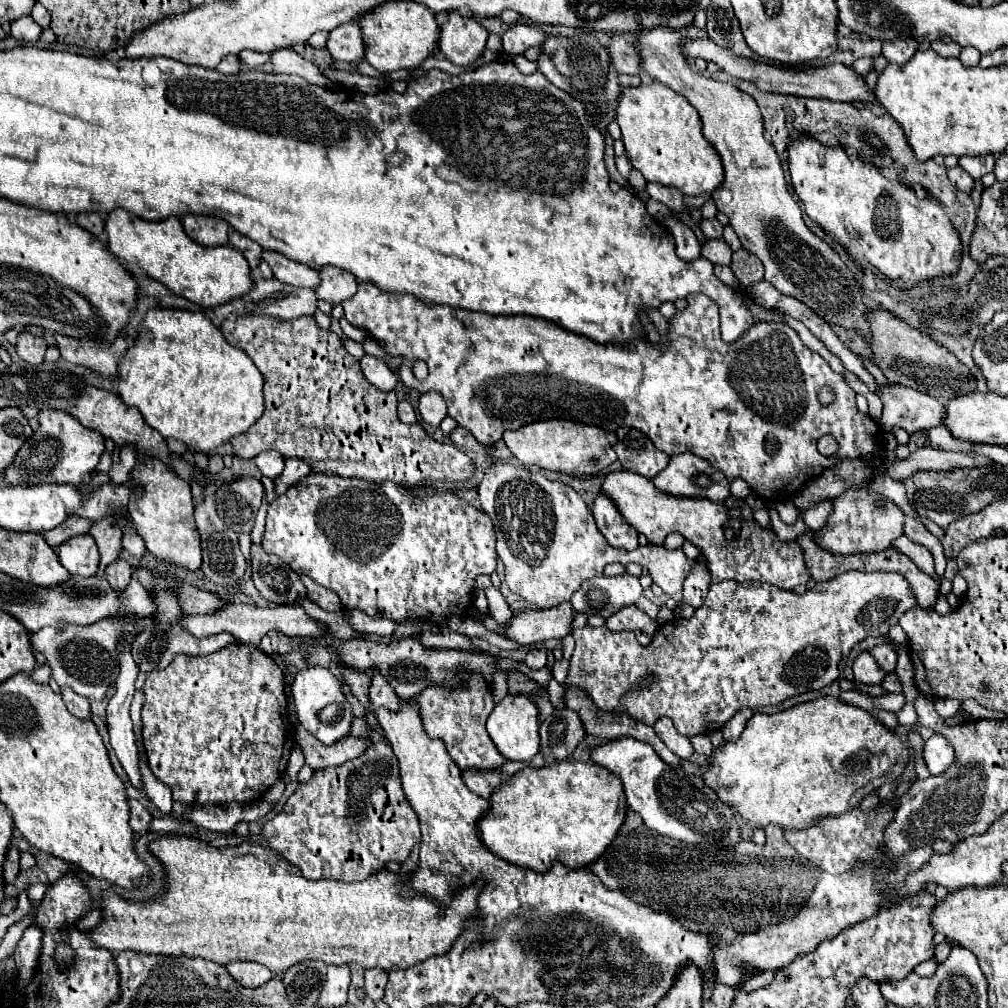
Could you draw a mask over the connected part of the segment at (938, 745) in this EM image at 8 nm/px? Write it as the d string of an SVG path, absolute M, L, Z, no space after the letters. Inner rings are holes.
M934 733L924 743L922 757L924 757L930 773L932 775L940 775L940 773L944 773L952 765L952 761L954 761L954 749L952 749L952 745L940 733Z

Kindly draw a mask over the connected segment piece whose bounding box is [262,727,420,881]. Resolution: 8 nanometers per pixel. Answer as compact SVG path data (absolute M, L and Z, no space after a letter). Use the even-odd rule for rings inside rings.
M370 727L368 749L364 755L346 761L340 767L316 769L312 779L300 783L294 795L286 801L282 811L266 823L262 829L264 843L278 849L286 861L296 865L308 879L342 879L342 881L364 881L374 871L384 869L388 861L404 863L410 849L420 843L420 825L414 809L402 793L398 761L388 745L382 731Z

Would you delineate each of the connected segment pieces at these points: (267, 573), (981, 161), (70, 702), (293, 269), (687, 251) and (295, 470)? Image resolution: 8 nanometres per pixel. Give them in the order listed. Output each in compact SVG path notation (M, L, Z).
M265 497L256 517L256 525L250 533L252 537L252 579L256 589L266 601L276 605L288 605L302 597L306 597L306 587L300 581L300 575L290 569L280 557L266 553L260 545L264 533L264 517L267 515L269 503Z
M990 153L984 157L960 157L958 165L978 181L978 179L982 179L982 175L986 175L994 169L994 161L996 161L996 155Z
M62 689L62 699L68 707L68 711L80 719L90 719L90 703L86 697L80 697L78 693L72 693L72 689Z
M264 251L262 259L272 267L274 277L278 277L282 283L306 289L316 289L320 285L320 273L312 267L296 263L276 251Z
M666 217L666 227L670 229L670 233L676 239L676 253L684 259L684 261L692 261L700 257L700 241L696 239L696 235L690 231L690 227L686 227L684 223L680 223L678 219Z
M298 457L286 459L286 469L280 477L276 477L276 493L282 495L288 487L292 487L294 483L298 483L300 479L304 479L310 473L310 465L306 461L300 461Z

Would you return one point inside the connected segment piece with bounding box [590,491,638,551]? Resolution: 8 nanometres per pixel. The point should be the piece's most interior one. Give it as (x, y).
(618, 533)

